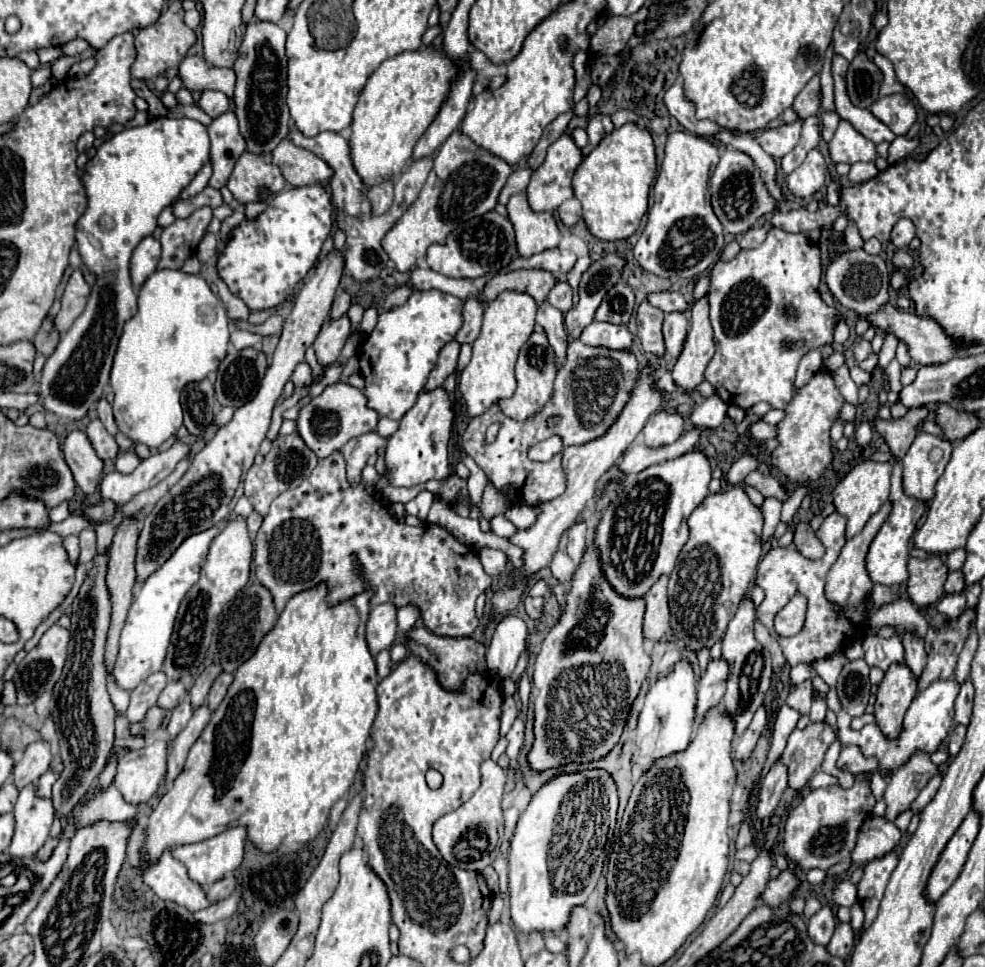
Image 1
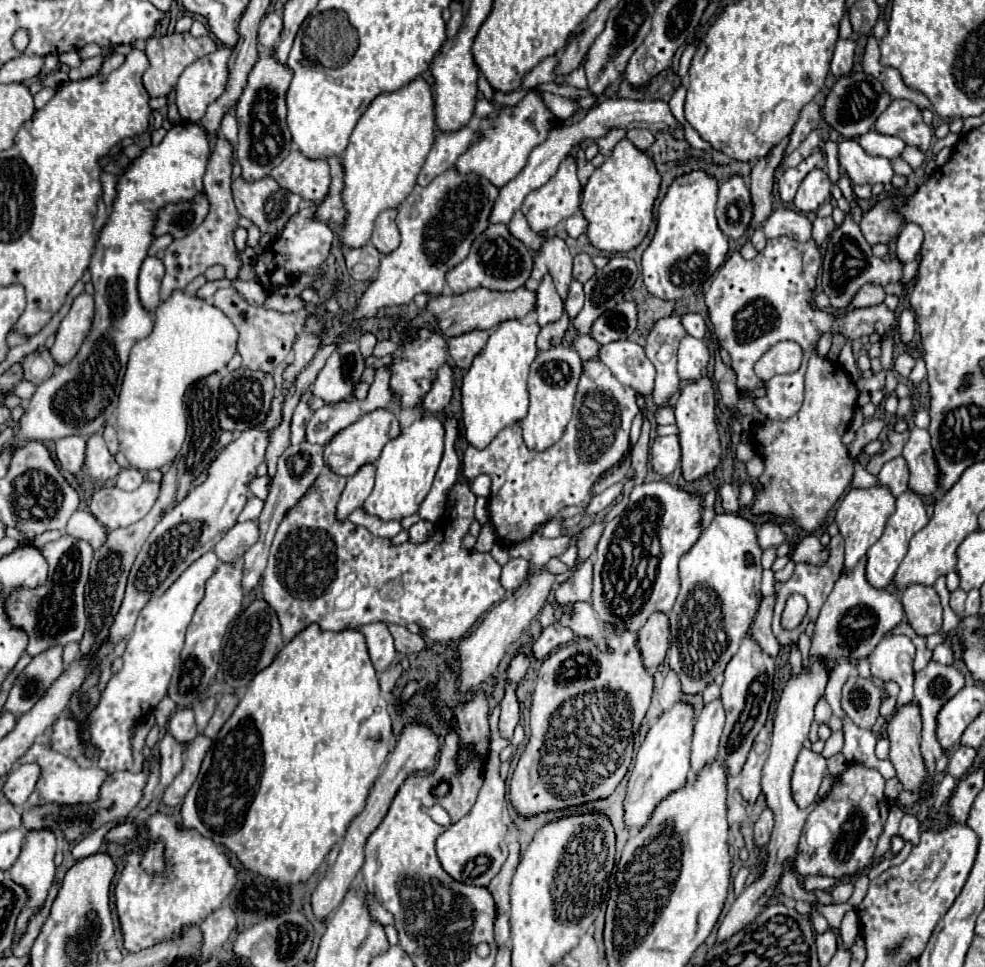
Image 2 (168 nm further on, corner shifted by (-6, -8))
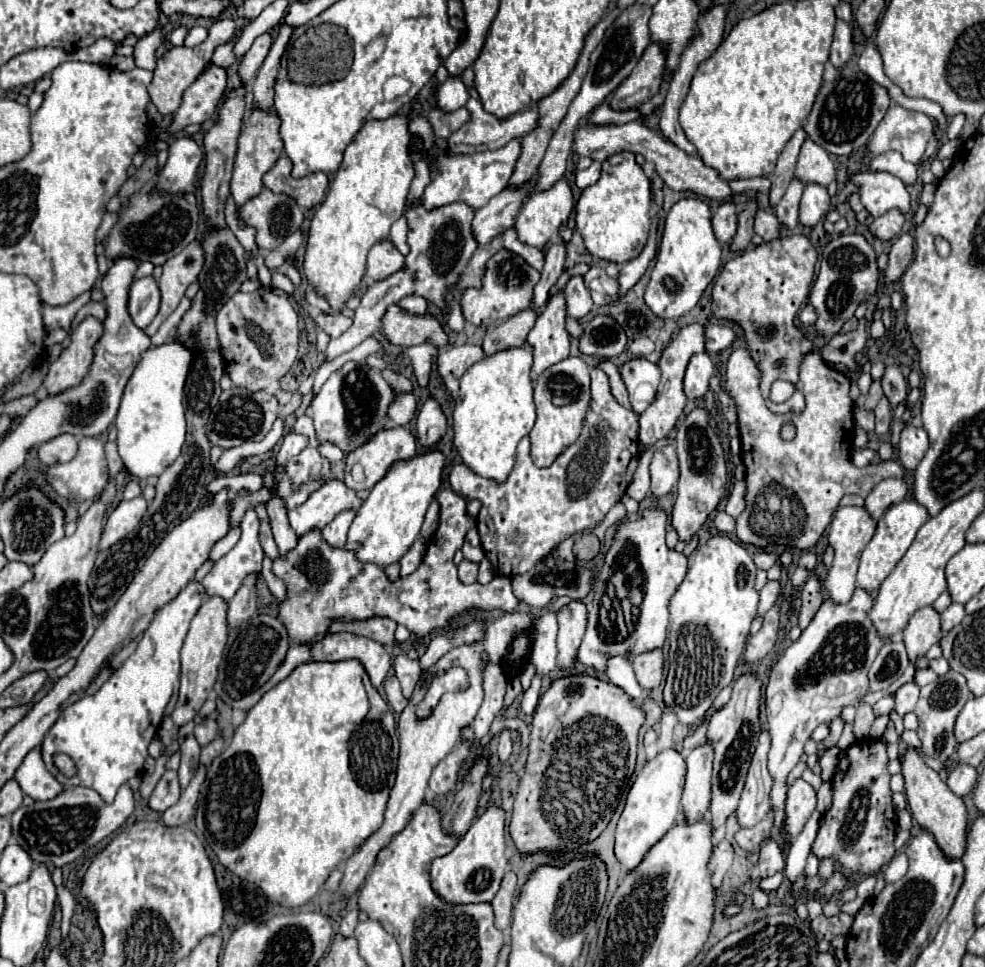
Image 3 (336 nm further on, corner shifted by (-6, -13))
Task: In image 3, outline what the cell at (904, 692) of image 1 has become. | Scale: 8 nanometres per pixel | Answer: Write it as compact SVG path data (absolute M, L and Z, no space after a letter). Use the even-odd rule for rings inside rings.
M908 746L904 750L900 762L902 762L900 774L904 776L904 792L908 796L908 808L912 810L914 820L936 836L936 842L944 850L944 854L948 854L950 858L962 858L964 834L966 834L966 824L968 824L966 806L964 806L962 798L952 794L952 790L948 790L946 782L942 782L938 772L934 772L932 768L926 766L924 756L916 748Z

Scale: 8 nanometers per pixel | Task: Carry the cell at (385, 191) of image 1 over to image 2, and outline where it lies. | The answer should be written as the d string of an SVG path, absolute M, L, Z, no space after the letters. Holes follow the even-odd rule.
M386 209L376 219L376 227L372 233L372 245L384 255L396 251L400 245L400 233L394 219L396 219L396 209Z

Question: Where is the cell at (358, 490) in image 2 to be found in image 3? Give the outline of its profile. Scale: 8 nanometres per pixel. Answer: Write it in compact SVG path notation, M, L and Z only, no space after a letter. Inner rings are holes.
M344 510L340 512L330 524L324 526L322 536L330 546L344 546L346 544L346 536L348 536L348 528L354 520L356 512L354 510Z

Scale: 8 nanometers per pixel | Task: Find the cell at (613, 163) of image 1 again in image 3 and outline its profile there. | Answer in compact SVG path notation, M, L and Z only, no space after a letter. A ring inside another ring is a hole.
M620 152L602 164L600 180L582 190L576 204L576 228L584 240L584 246L594 258L622 264L636 258L646 244L650 206L650 180L636 164L632 152Z

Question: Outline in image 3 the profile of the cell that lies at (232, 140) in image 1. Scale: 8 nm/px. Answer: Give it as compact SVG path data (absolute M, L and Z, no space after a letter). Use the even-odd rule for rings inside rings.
M202 240L190 242L180 254L168 258L164 262L164 272L158 280L162 292L162 306L152 324L144 330L148 336L154 336L158 326L174 312L178 302L184 298L186 288L198 280L198 274L204 266L204 248Z

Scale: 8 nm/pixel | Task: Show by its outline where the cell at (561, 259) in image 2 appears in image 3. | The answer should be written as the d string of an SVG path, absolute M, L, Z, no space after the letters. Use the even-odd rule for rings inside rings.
M558 290L542 316L538 316L534 328L528 334L528 344L534 348L532 380L536 380L548 366L568 358L570 354L570 336L566 332L566 296L564 290Z

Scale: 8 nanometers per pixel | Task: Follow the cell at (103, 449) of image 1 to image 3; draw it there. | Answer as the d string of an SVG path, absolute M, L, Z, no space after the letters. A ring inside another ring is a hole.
M80 438L78 454L72 462L46 468L48 482L68 500L88 500L104 490L108 484L108 466L104 444L98 438Z

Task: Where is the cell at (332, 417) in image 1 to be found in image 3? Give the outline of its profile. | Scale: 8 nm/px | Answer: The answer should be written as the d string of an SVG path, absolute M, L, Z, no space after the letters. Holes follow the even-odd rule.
M390 426L376 432L368 442L346 454L346 464L358 462L364 468L364 482L356 490L370 490L396 458L412 458L416 454L416 438L404 426Z

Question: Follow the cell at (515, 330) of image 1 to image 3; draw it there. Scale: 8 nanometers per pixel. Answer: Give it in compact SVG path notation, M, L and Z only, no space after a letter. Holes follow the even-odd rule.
M532 346L500 350L484 356L468 368L460 380L460 394L454 406L454 446L462 462L484 478L504 482L514 466L518 442L530 434L536 422L536 408L532 402Z

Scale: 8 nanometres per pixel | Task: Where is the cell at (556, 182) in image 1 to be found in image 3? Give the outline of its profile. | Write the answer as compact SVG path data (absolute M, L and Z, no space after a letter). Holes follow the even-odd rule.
M560 178L548 190L532 194L516 218L516 232L520 242L544 248L558 228L570 218L574 210L572 190L566 178Z

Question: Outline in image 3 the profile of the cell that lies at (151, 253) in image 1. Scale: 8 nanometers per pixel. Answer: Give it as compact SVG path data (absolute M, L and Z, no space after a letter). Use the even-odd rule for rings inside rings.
M144 276L132 282L128 312L138 328L146 328L160 308L160 288L154 276Z

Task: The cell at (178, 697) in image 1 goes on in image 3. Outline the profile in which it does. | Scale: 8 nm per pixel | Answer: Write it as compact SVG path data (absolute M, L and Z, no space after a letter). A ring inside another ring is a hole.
M188 734L184 738L184 742L180 744L180 768L178 768L178 774L180 774L180 786L188 786L190 778L192 778L192 770L200 758L200 744L196 742L194 734Z

